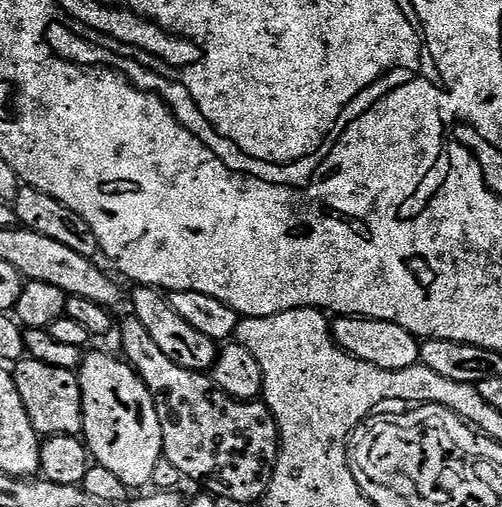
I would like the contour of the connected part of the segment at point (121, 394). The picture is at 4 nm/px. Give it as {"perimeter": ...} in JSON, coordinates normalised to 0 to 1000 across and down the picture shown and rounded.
{"perimeter":[[[183,694],[161,708],[155,740],[167,819],[163,866],[175,880],[181,905],[197,921],[219,927],[219,935],[229,935],[245,951],[249,964],[287,966],[303,955],[307,919],[315,919],[327,895],[323,840],[315,832],[315,809],[307,801],[307,785],[299,769],[287,759],[277,738],[265,730],[261,718],[249,714],[237,700],[231,702],[221,702],[215,694]]]}

